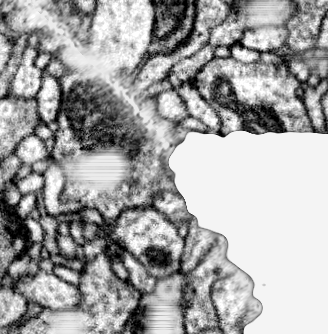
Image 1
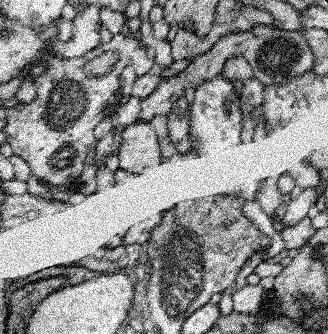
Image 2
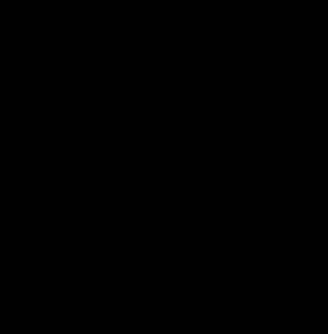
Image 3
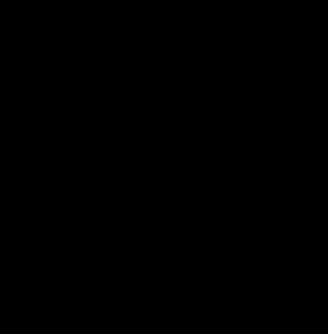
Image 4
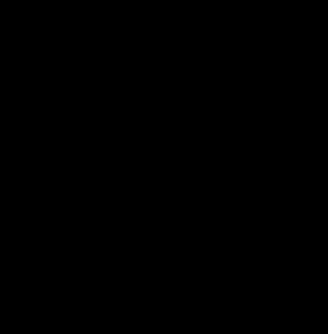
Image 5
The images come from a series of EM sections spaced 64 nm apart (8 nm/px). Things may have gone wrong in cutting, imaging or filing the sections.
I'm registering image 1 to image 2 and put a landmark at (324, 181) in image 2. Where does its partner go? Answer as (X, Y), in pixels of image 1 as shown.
(69, 286)

